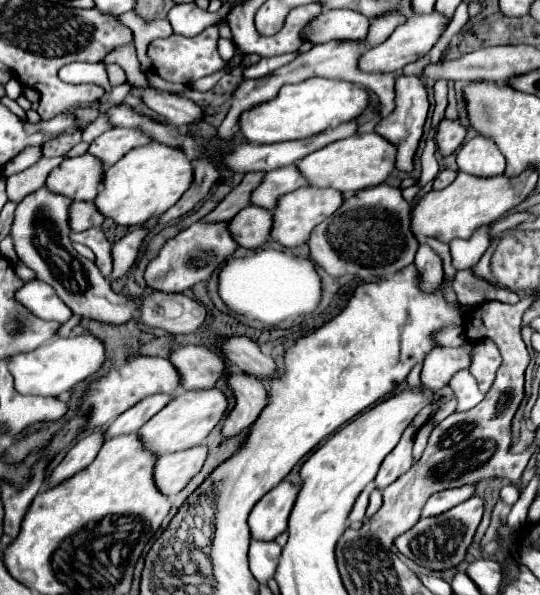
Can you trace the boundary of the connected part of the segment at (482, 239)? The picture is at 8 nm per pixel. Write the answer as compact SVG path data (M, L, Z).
M483 226L483 230L479 228L475 236L471 236L469 240L457 240L455 244L449 246L451 246L453 268L455 270L471 268L481 260L481 256L489 248L489 226Z

